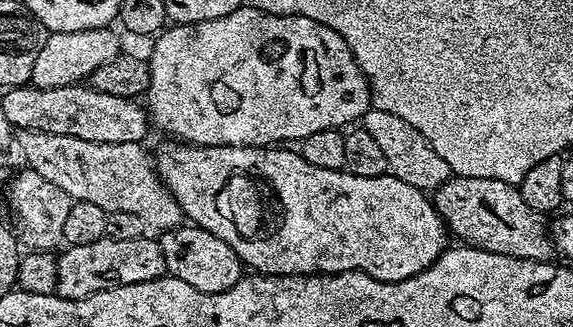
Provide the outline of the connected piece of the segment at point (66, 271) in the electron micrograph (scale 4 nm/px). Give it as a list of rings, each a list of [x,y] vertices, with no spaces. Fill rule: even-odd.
[[[105,235],[97,242],[64,247],[58,253],[58,257],[55,295],[66,300],[84,300],[86,296],[92,296],[117,286],[133,286],[137,282],[158,280],[167,272],[165,254],[161,254],[158,239],[150,235],[141,238],[117,238],[116,240]]]

